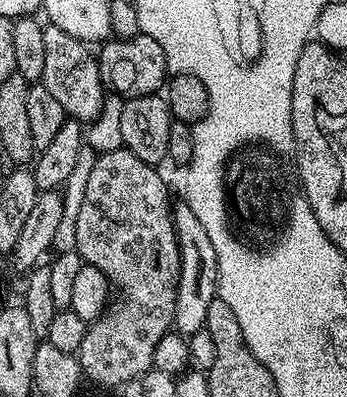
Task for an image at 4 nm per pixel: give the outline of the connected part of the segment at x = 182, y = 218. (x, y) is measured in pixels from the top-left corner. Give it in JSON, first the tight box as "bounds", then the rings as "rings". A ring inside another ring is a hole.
{"bounds":[171,202,219,338],"rings":[[[186,202],[174,205],[171,217],[179,243],[181,254],[181,270],[177,282],[177,302],[175,303],[174,331],[184,338],[192,338],[207,327],[205,317],[209,315],[209,302],[217,298],[219,291],[219,271],[217,270],[217,252],[213,250],[213,242],[209,242],[209,234],[205,234],[205,226],[189,210]]]}

